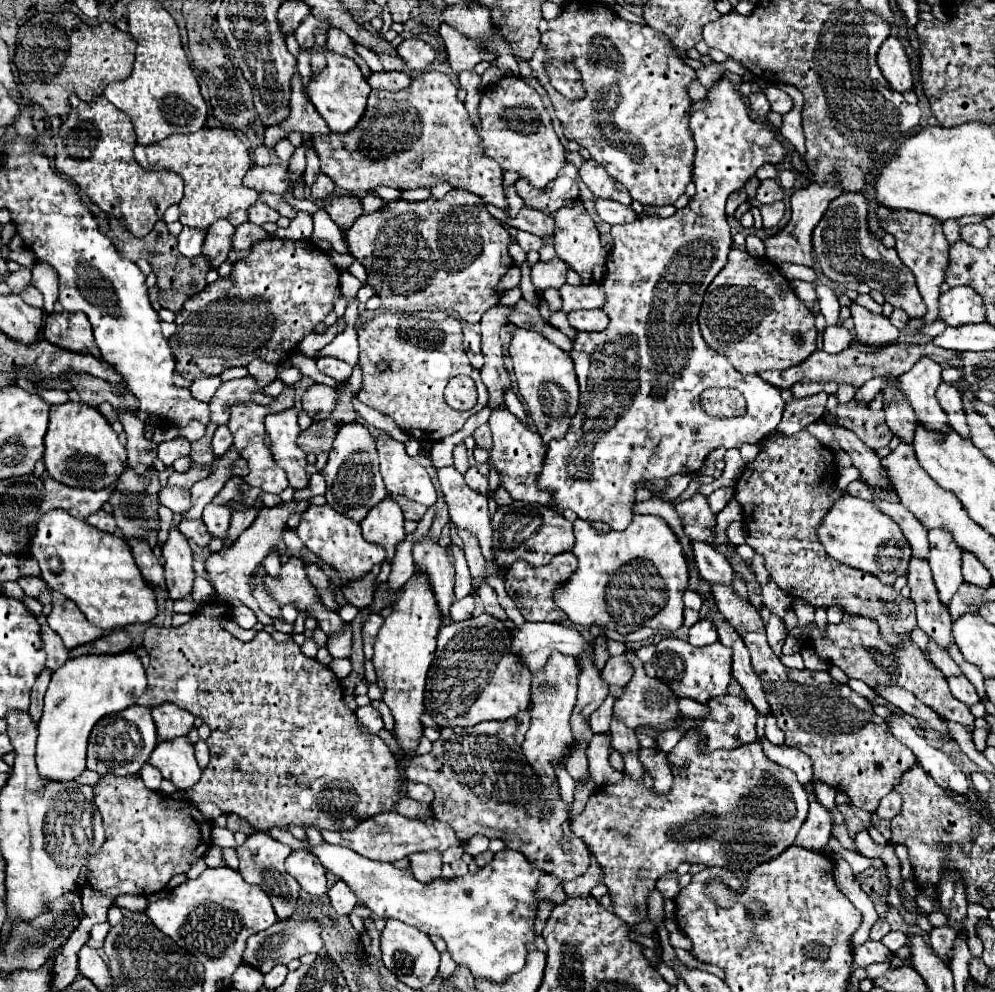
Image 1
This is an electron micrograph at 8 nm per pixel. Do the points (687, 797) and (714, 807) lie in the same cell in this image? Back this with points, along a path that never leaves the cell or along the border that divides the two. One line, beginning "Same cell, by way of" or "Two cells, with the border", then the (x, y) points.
Same cell, by way of (699, 802)

